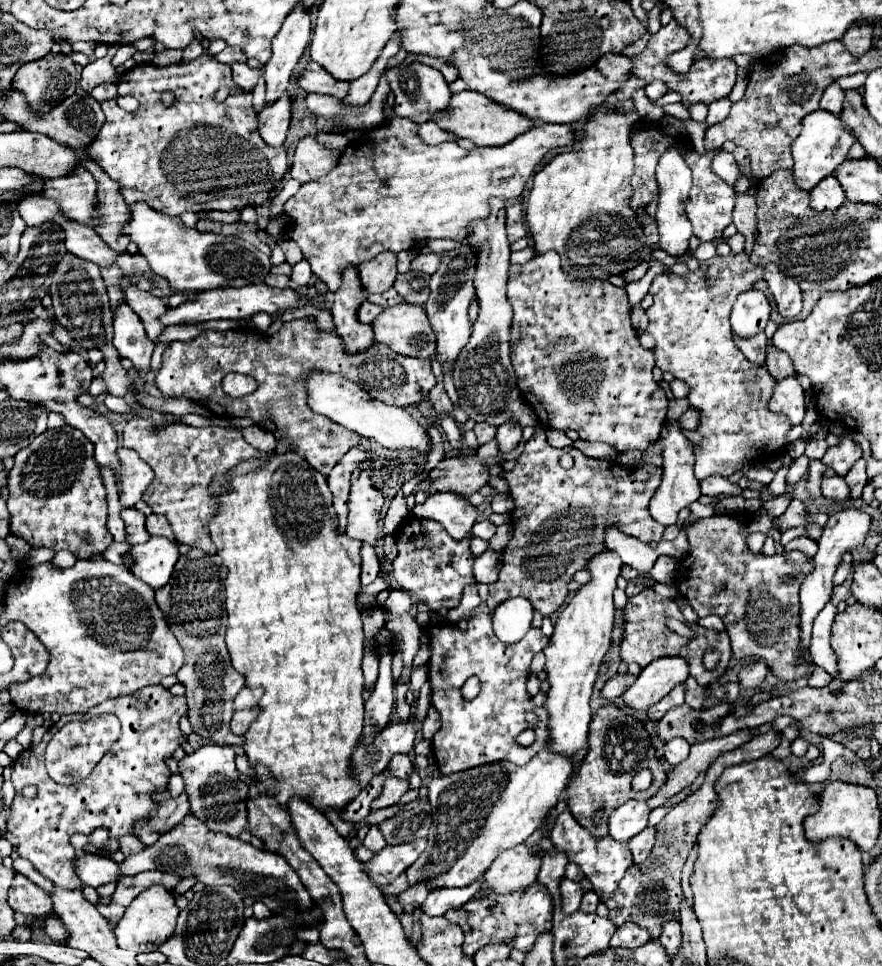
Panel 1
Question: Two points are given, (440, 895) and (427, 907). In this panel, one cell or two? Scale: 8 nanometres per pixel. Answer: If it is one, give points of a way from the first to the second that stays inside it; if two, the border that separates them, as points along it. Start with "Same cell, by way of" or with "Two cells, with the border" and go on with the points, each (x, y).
Same cell, by way of (437, 905)

